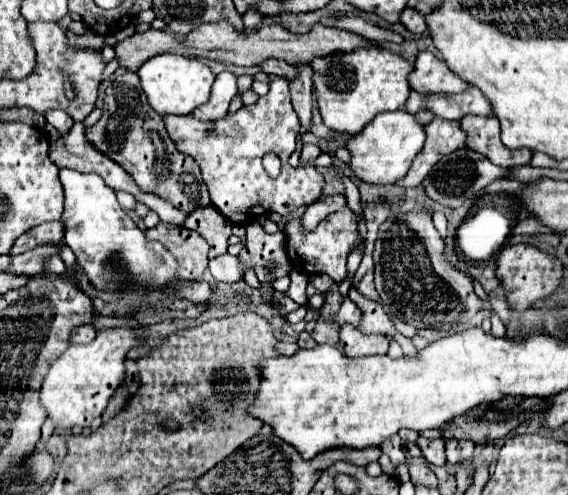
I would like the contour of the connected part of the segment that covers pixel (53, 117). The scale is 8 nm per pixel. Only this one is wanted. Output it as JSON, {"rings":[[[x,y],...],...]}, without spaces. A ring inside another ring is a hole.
{"rings":[[[56,109],[56,111],[48,111],[44,117],[46,117],[46,121],[48,121],[50,125],[54,125],[54,127],[60,131],[60,135],[68,133],[70,127],[74,125],[72,117],[66,115],[66,111],[60,111],[60,109]]]}

